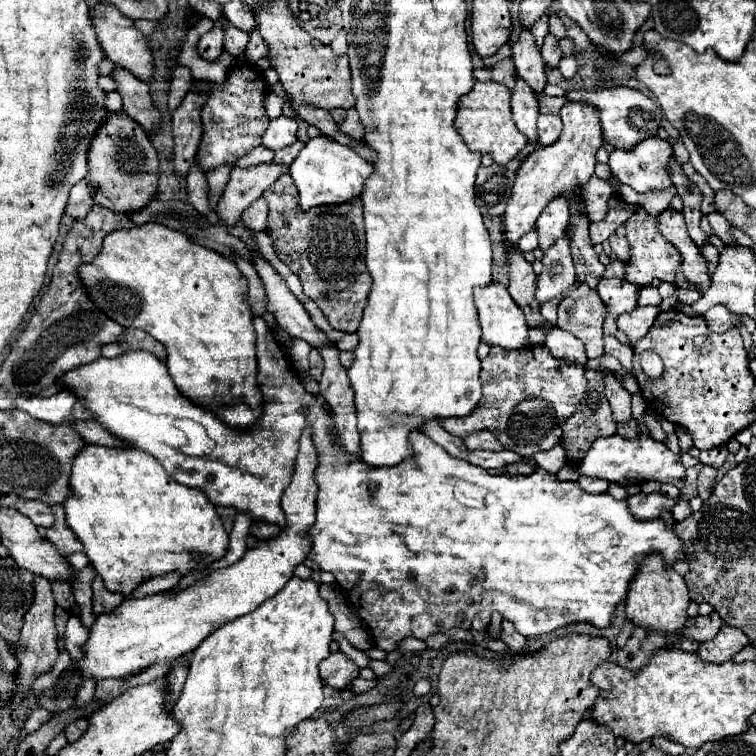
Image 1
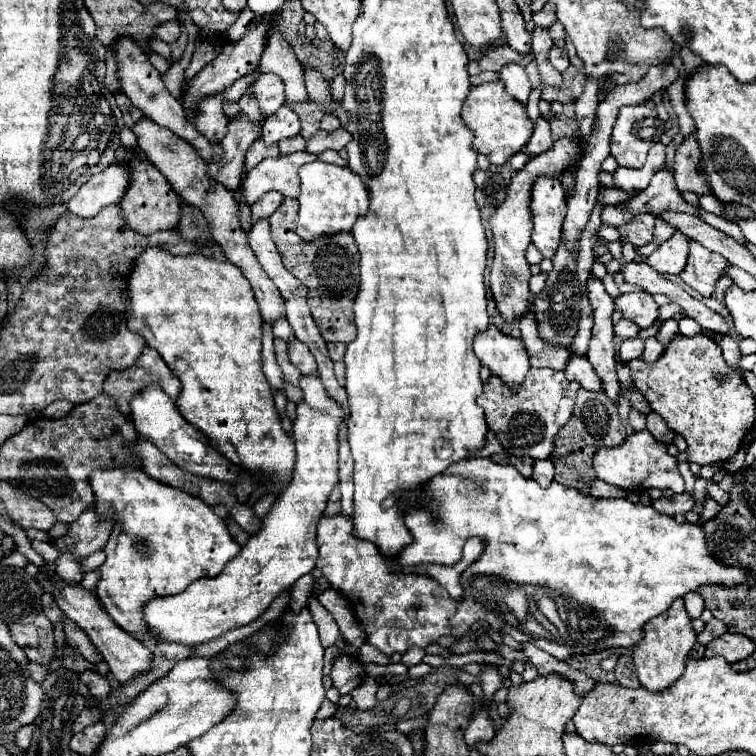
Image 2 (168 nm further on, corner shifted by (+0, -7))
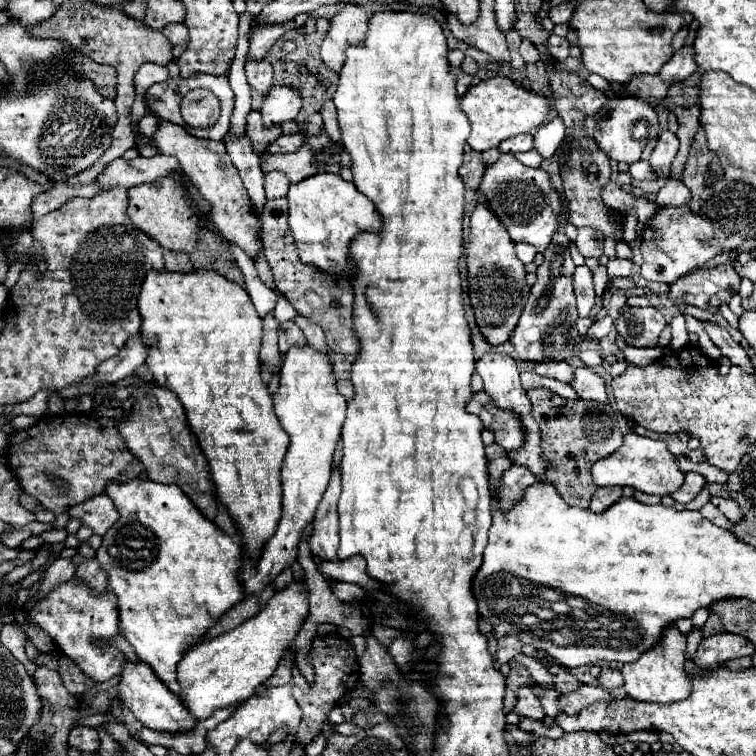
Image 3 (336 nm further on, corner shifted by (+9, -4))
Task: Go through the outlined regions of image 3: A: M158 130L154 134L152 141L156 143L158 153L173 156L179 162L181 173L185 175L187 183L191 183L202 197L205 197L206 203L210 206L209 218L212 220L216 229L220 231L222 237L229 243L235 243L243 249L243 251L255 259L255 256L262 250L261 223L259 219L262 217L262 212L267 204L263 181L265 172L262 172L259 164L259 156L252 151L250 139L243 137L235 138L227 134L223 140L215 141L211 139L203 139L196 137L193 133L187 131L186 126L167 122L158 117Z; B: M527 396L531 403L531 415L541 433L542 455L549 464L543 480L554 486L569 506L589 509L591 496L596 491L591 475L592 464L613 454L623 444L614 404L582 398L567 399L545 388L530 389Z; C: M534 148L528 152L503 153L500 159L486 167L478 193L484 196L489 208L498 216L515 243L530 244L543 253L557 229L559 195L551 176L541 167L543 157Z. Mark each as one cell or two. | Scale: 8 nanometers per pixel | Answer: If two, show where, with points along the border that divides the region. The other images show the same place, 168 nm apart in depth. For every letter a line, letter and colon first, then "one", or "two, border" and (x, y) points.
A: two, border (222, 141), (226, 144), (226, 153), (231, 159), (245, 189), (250, 210), (259, 218)
B: one
C: two, border (514, 155), (529, 167), (540, 167)

